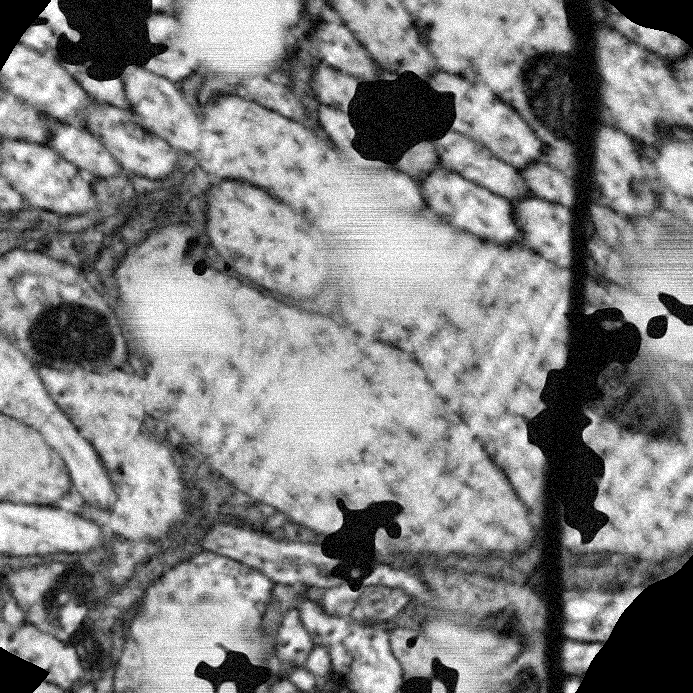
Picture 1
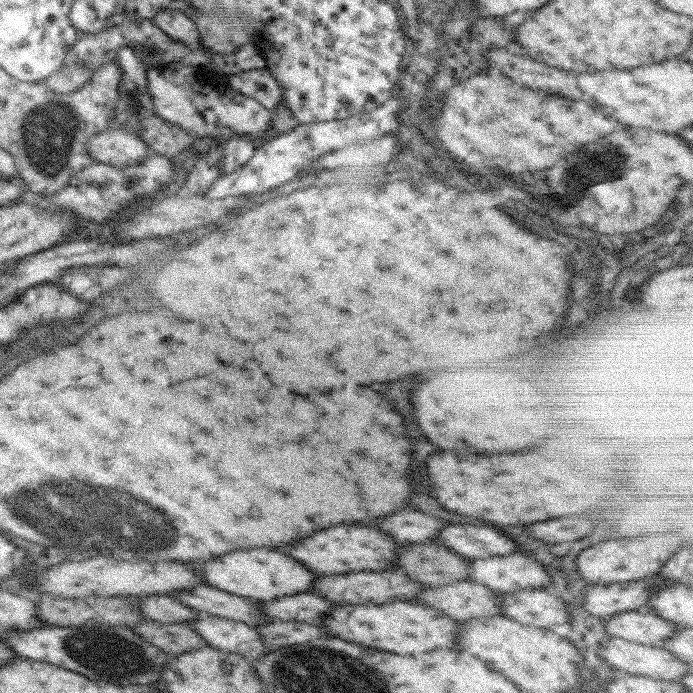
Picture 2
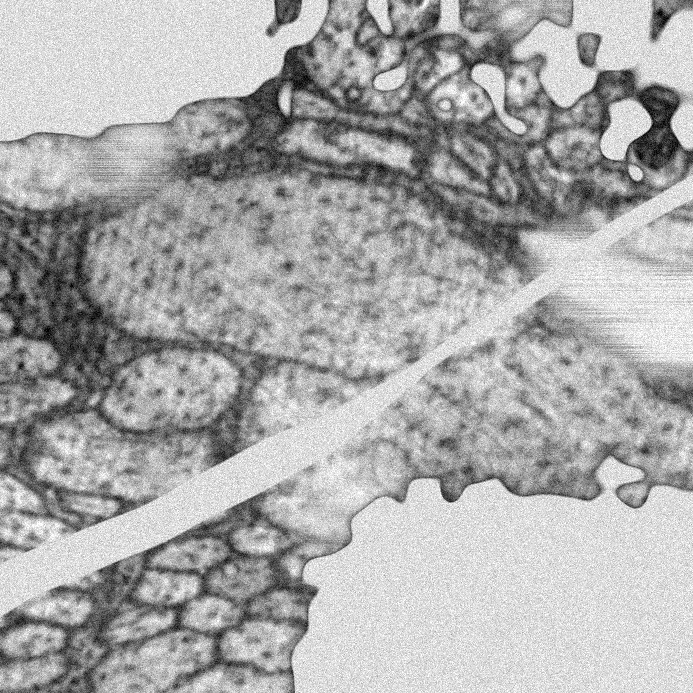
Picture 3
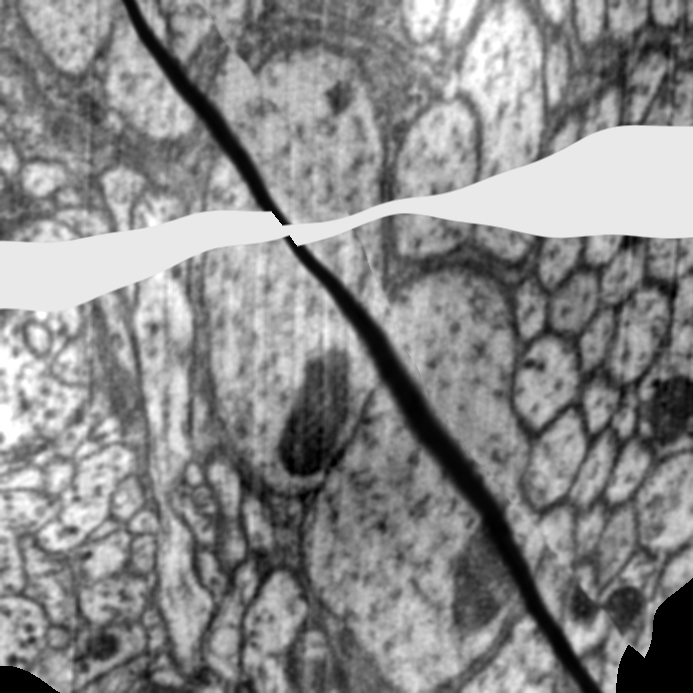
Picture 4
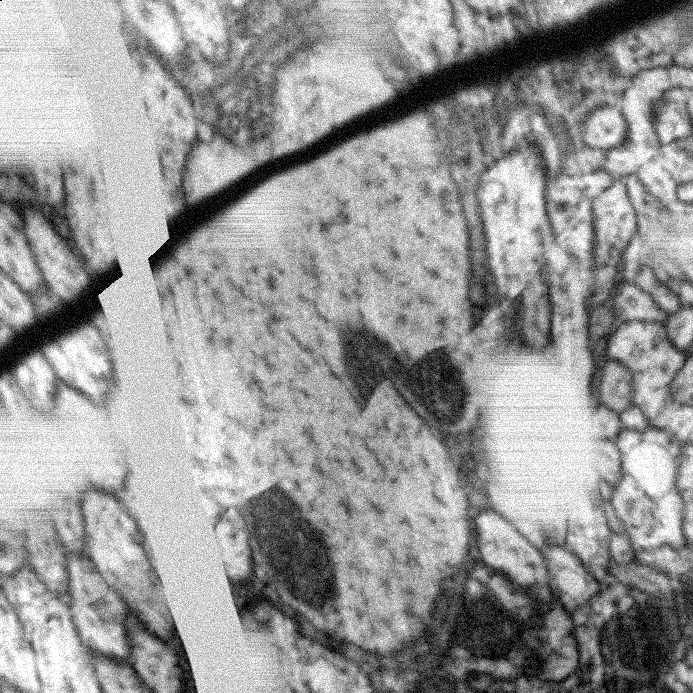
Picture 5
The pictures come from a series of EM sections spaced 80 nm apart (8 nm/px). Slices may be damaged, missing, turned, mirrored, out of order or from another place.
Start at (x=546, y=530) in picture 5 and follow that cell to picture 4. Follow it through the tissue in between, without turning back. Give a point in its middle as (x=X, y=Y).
(x=215, y=577)

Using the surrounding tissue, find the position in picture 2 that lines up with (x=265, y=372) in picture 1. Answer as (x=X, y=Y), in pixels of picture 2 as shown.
(x=394, y=301)

